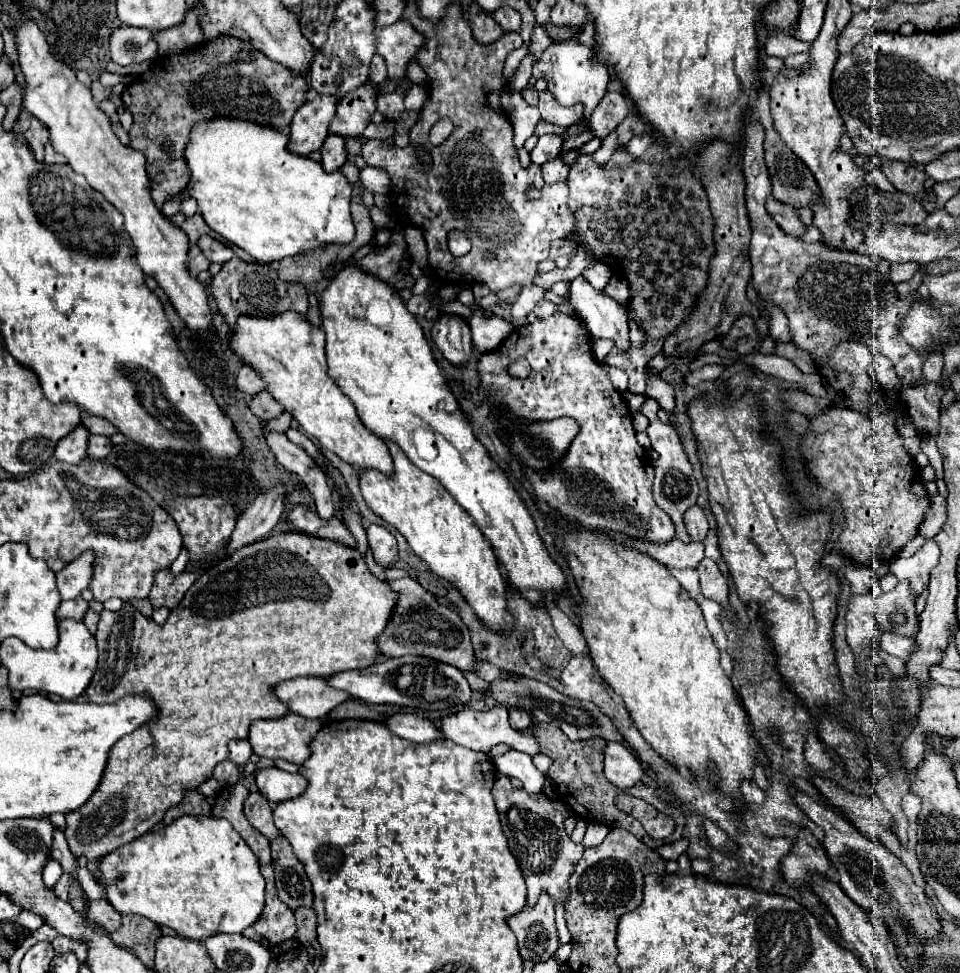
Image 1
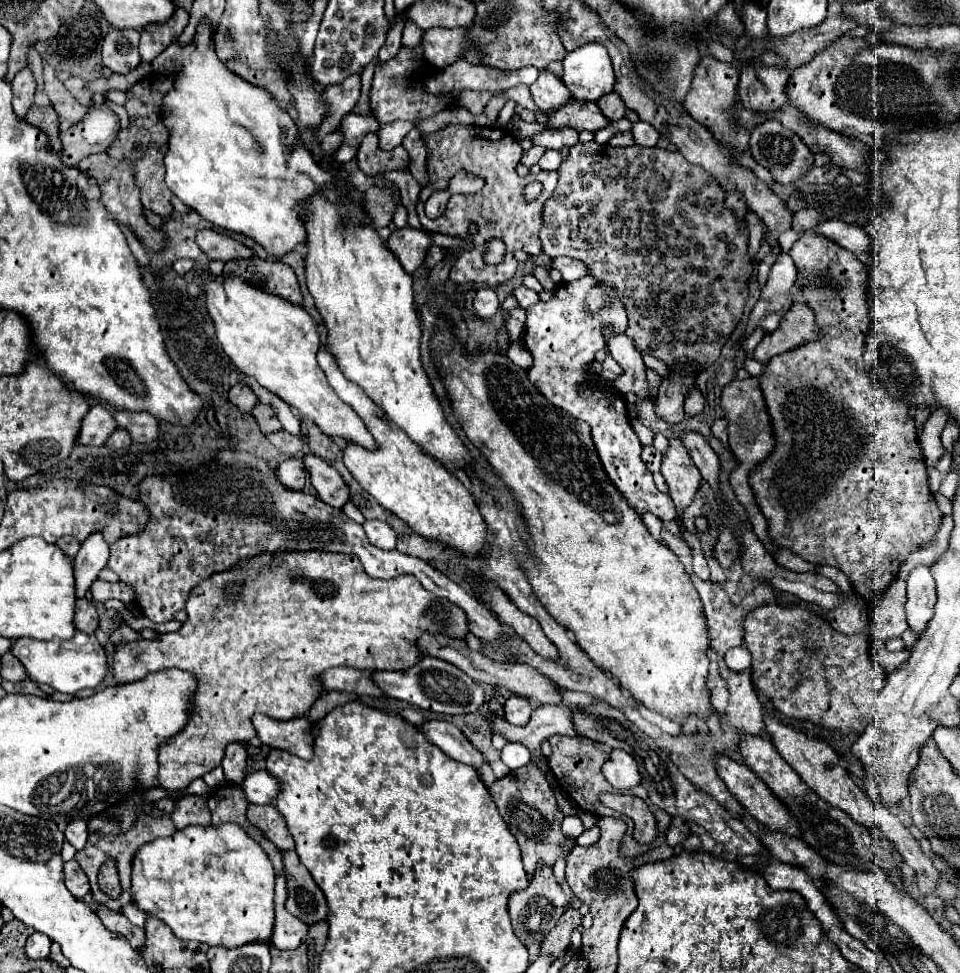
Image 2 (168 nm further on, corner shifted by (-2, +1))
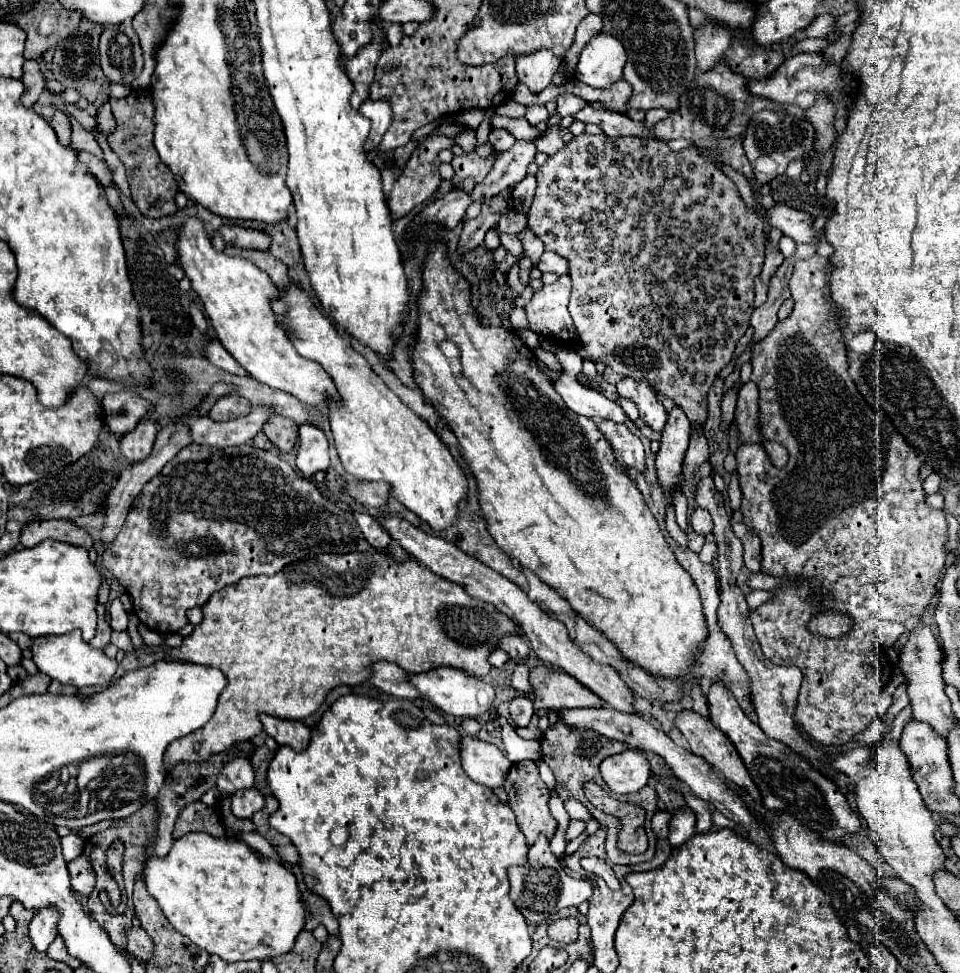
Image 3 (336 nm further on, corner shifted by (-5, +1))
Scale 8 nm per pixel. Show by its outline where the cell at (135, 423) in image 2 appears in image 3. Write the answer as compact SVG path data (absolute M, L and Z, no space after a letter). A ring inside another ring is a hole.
M255 407L249 415L239 417L235 421L217 423L209 417L189 419L189 429L195 443L213 445L213 447L229 447L229 445L245 445L249 443L273 417L275 411L271 407Z

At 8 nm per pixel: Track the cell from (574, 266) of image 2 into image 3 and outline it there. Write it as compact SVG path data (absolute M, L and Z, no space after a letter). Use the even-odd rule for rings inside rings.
M545 251L537 263L537 269L541 273L557 273L557 275L565 275L567 273L567 261L563 257L559 257L557 253L551 253L551 251Z

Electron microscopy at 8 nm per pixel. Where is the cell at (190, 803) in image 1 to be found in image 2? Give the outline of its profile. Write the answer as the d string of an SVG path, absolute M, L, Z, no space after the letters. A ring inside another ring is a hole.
M200 795L182 797L180 801L176 801L172 821L178 829L184 829L188 825L210 825L210 809L206 799Z

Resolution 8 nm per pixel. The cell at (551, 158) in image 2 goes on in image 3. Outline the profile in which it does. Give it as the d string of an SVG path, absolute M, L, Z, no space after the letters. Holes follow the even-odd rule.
M553 125L553 127L547 127L537 139L535 139L535 147L541 151L541 153L547 153L547 155L553 155L557 153L561 147L565 147L567 139L573 137L569 133L569 129L563 129L561 125Z

